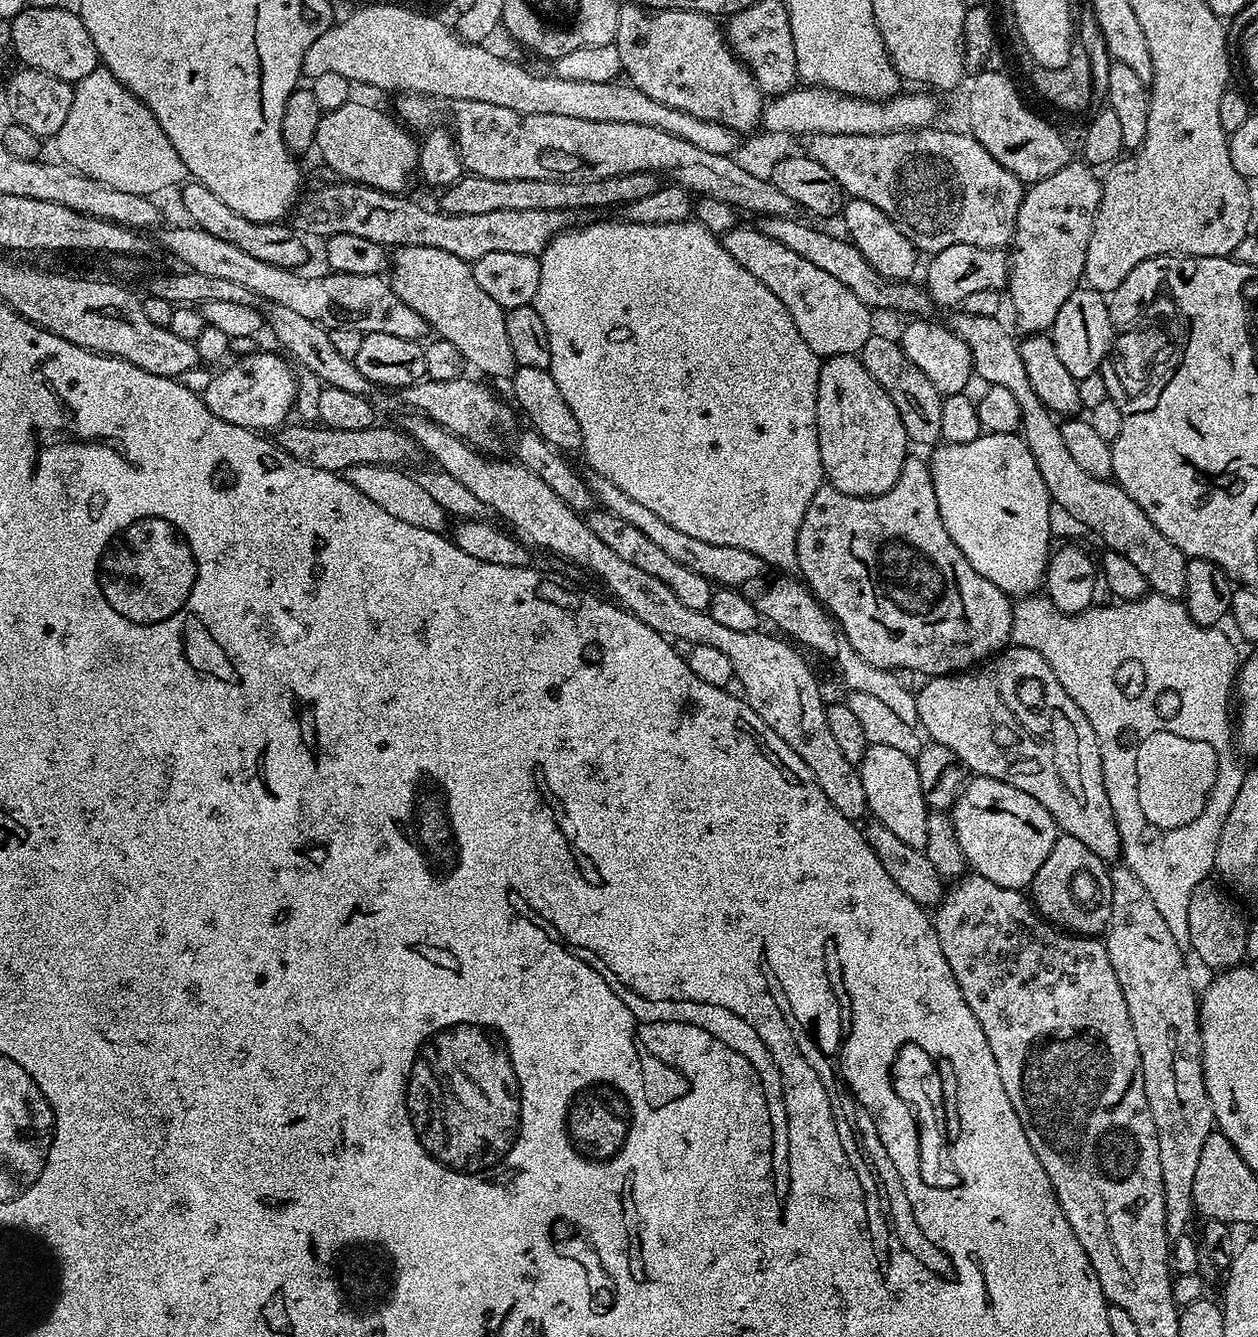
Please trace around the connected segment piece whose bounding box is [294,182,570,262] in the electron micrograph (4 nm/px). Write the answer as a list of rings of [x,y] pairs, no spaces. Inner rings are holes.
[[[335,183],[314,189],[295,205],[294,228],[297,233],[319,238],[334,234],[355,234],[357,238],[367,238],[370,242],[378,242],[393,249],[434,246],[434,250],[446,250],[446,254],[454,254],[454,258],[475,262],[486,254],[539,257],[550,241],[570,224],[569,213],[565,210],[511,208],[490,210],[486,214],[450,214],[439,210],[431,212],[418,201],[407,200],[404,194],[367,188],[365,184]]]

